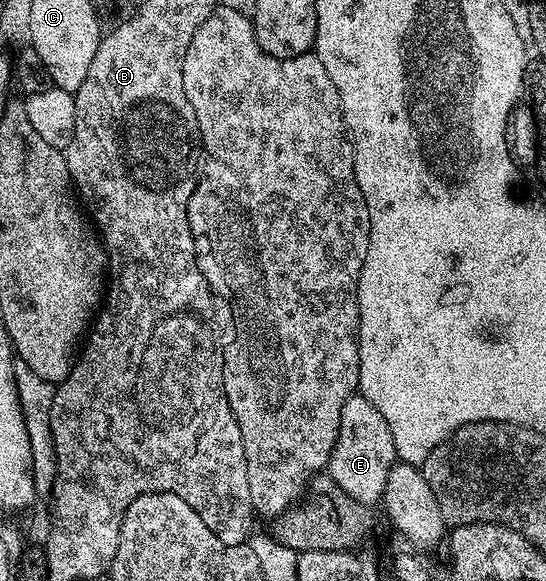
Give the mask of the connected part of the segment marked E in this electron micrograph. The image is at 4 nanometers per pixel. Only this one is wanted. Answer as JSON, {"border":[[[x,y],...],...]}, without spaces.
{"border":[[[360,393],[353,394],[347,405],[343,405],[343,417],[339,417],[335,449],[331,453],[327,468],[328,478],[333,479],[347,497],[355,497],[355,501],[360,503],[377,505],[384,500],[387,477],[396,462],[398,458],[395,441],[391,437],[391,429],[387,429],[387,421],[383,421],[383,413],[379,413],[379,409],[375,409],[375,405],[371,405],[371,401],[367,401]]]}

